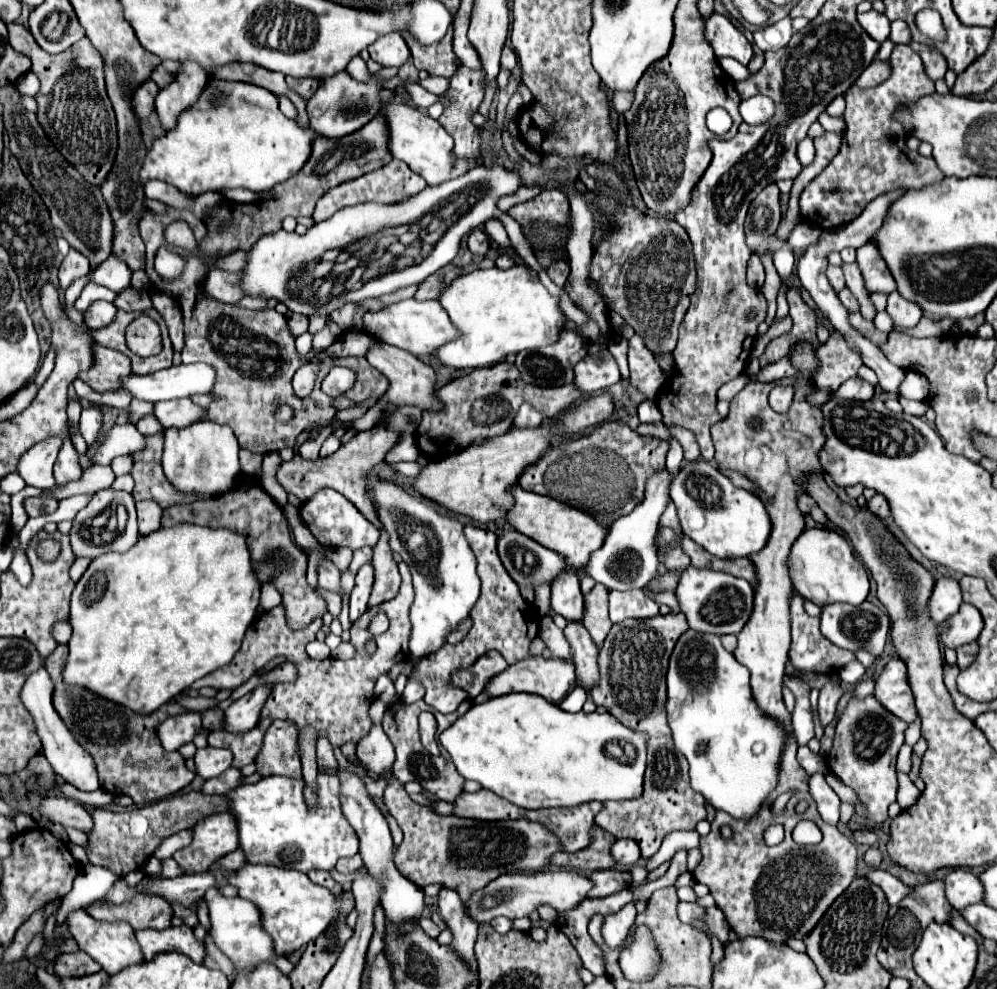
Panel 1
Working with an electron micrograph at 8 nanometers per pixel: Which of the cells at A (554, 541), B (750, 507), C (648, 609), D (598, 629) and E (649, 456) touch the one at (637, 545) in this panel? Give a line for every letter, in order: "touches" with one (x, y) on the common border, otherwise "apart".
A: touches (596, 549)
B: touches (668, 492)
C: touches (626, 589)
D: touches (603, 585)
E: touches (640, 501)

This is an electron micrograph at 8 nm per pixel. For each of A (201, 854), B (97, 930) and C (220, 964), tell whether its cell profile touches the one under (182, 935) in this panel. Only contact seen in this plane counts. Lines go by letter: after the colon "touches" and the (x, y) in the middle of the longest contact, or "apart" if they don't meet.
A: apart
B: touches (139, 946)
C: touches (205, 952)

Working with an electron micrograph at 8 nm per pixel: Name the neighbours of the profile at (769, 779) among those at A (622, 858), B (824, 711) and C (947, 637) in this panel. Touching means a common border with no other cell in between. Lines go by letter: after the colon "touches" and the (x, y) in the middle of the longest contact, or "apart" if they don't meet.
A: apart
B: apart
C: apart

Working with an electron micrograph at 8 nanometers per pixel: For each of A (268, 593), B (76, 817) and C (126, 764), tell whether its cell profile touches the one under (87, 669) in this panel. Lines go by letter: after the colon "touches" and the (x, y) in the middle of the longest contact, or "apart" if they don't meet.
A: touches (259, 596)
B: apart
C: touches (101, 695)

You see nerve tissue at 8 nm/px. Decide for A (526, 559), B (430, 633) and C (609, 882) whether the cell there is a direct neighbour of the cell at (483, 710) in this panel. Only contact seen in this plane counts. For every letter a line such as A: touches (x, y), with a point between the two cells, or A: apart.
A: apart
B: apart
C: apart

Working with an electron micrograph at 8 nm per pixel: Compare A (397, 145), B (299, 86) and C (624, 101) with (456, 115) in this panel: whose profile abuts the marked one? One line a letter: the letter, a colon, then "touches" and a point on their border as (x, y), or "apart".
A: touches (452, 144)
B: apart
C: apart

